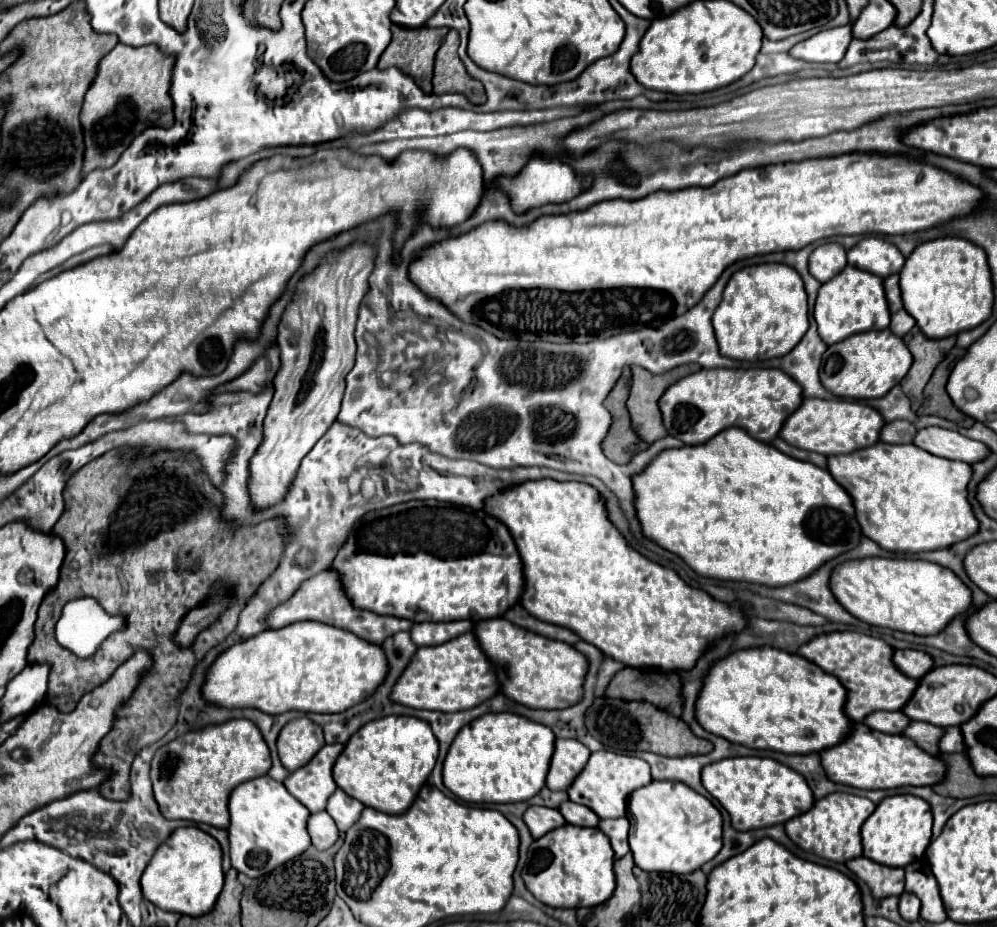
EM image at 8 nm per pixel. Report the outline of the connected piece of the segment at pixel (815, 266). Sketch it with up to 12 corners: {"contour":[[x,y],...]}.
{"contour":[[823,244],[809,258],[809,272],[827,282],[847,266],[841,244]]}

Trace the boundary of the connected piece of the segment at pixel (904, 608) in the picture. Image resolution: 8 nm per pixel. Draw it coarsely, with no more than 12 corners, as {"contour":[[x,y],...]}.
{"contour":[[847,560],[829,588],[859,620],[919,636],[971,606],[949,568]]}

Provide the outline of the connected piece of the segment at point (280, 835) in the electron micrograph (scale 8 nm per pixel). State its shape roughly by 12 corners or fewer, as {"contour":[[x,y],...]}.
{"contour":[[271,776],[229,800],[231,866],[263,876],[311,846],[309,810]]}

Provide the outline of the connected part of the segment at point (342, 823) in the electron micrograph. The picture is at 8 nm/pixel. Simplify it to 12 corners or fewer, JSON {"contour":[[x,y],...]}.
{"contour":[[341,788],[327,802],[327,812],[345,832],[365,806]]}

